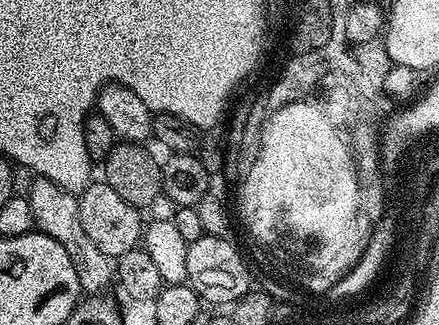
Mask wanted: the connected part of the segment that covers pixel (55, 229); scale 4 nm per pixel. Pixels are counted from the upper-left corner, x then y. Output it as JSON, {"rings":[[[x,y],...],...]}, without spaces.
{"rings":[[[42,175],[37,176],[35,180],[36,182],[26,190],[30,211],[34,211],[35,228],[41,233],[50,235],[50,239],[62,243],[62,247],[66,247],[66,255],[70,255],[70,259],[78,271],[78,283],[85,294],[103,294],[107,290],[104,288],[110,283],[113,284],[114,261],[113,258],[102,255],[102,251],[98,251],[98,247],[94,247],[94,242],[87,237],[86,230],[82,227],[82,215],[77,194],[66,192]]]}

